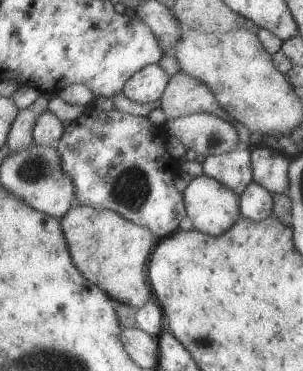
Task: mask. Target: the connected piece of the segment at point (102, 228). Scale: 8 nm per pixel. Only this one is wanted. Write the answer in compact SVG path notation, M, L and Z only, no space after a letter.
M82 203L73 205L60 223L66 238L68 249L76 264L90 283L104 290L117 303L122 302L136 309L140 309L148 300L154 299L150 278L148 277L149 259L155 245L160 239L156 237L147 227L129 222L119 213L112 210L97 210L92 206L84 206Z

